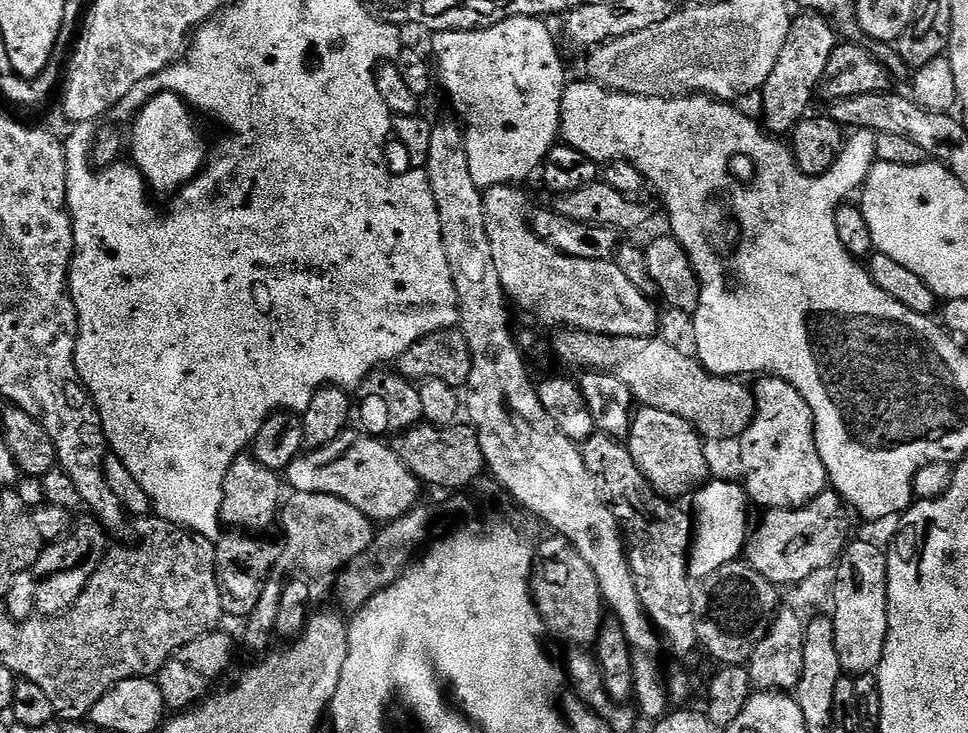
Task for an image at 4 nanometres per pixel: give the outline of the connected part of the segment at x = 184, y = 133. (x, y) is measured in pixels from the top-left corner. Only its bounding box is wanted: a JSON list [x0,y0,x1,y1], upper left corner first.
[128,92,206,194]

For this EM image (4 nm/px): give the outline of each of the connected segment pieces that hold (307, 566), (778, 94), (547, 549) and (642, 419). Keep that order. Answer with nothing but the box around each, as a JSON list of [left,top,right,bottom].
[[282,491,374,577],[758,14,837,137],[532,535,606,646],[626,407,709,500]]

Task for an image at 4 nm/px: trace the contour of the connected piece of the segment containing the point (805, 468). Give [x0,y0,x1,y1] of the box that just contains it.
[740,375,829,509]

